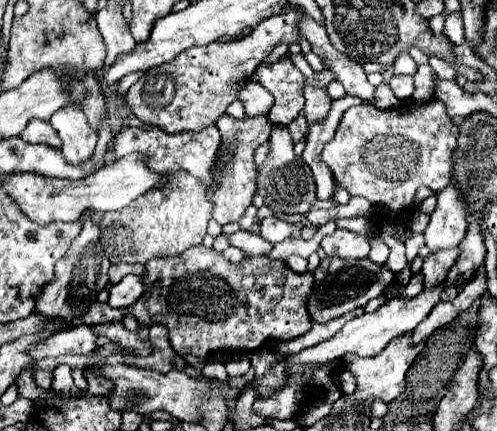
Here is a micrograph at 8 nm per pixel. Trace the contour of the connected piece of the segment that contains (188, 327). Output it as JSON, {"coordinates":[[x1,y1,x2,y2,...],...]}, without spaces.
{"coordinates":[[196,245,186,249,176,257,160,257,150,259,146,263,144,279,144,295,128,309,112,309,108,303,96,303,84,319,76,319,76,323,110,323,120,321,124,313,132,313,138,321,162,323,168,327,172,349,178,355,194,355,198,359,208,359,208,355,216,351,254,351,268,341,288,341,310,331,310,319,306,311,306,299,312,291,314,277,310,271,294,273,286,269,284,261,272,261,268,257,244,257,240,263,230,263,220,251,206,249,204,245]]}

